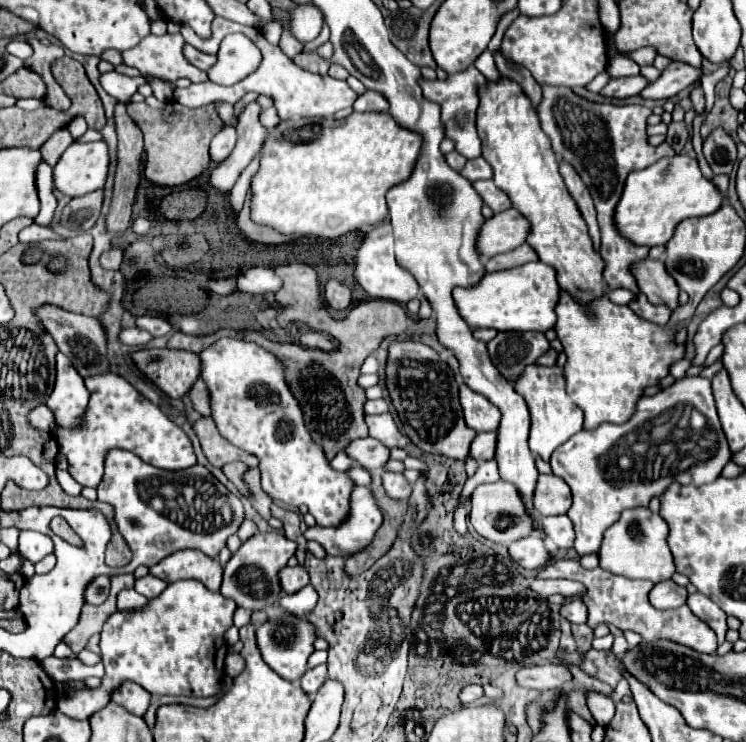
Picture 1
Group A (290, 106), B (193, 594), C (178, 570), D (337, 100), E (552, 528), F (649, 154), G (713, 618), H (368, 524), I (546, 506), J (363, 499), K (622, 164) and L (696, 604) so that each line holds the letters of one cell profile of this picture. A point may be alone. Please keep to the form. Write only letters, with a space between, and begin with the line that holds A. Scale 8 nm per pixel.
A D
B
C
E
F K
G L
H J
I

